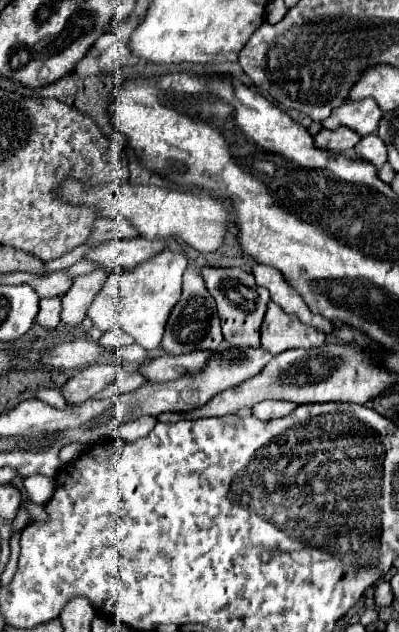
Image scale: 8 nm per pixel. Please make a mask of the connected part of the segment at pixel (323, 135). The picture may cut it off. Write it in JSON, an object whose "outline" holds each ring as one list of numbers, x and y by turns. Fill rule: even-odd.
{"outline":[[342,126,342,128,336,128,336,130,320,130,316,136,314,136,314,142,318,148,328,148,328,150,334,150,334,152,342,152,346,148,354,148,358,144,360,136]]}

